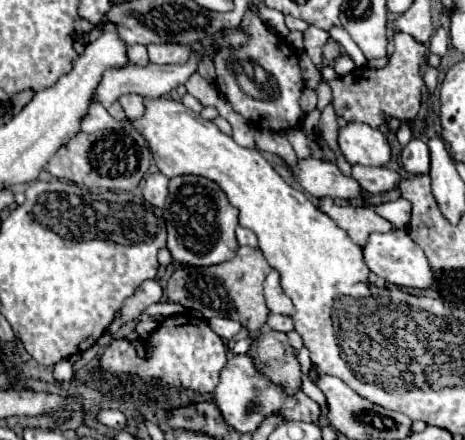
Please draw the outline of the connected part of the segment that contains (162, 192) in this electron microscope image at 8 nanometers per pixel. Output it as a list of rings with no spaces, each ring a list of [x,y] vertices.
[[[162,173],[148,175],[142,193],[144,193],[144,199],[154,207],[164,207],[164,201],[168,197],[168,177]]]

